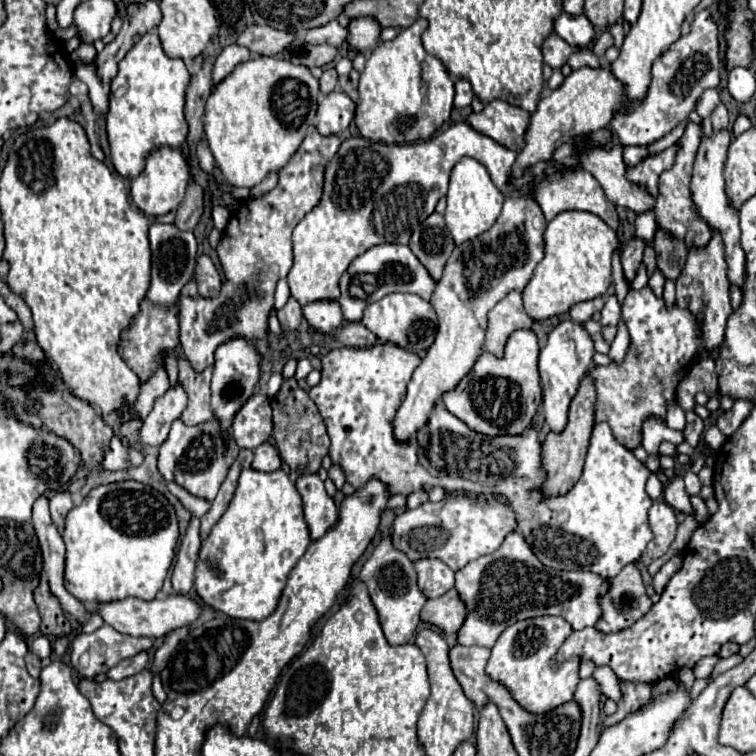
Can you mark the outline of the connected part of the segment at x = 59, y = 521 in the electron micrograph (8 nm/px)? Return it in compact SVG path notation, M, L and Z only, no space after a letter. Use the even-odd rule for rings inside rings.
M65 491L65 493L55 493L51 499L51 519L53 523L57 525L59 531L63 531L63 523L65 523L65 515L71 511L73 503L71 503L71 495Z

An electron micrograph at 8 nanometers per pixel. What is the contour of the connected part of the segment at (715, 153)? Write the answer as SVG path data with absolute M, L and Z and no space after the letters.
M727 129L715 131L713 137L703 137L703 143L697 153L695 161L695 171L693 171L693 183L691 183L691 193L693 201L697 205L699 215L709 223L713 231L719 231L725 241L725 259L727 259L727 275L731 285L743 289L743 279L745 279L745 253L741 249L741 231L739 231L739 215L731 207L731 201L725 195L725 181L723 181L723 167L725 167L725 157L727 157L727 147L731 141L731 133Z

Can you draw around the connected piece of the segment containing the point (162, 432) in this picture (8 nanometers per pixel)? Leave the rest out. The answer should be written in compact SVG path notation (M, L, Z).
M183 387L169 389L163 397L159 397L155 401L153 411L147 415L147 419L139 429L139 437L143 445L159 447L167 439L171 423L181 417L185 407L187 407L187 395Z

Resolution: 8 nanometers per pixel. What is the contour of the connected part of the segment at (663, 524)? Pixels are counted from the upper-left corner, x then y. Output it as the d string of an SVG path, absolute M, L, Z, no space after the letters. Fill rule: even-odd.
M663 499L655 501L653 507L649 509L649 525L653 529L653 541L647 545L647 549L641 555L641 565L649 565L653 559L661 557L663 553L667 553L669 545L673 543L675 535L677 535L677 517L675 517L675 509L671 505L667 505Z

